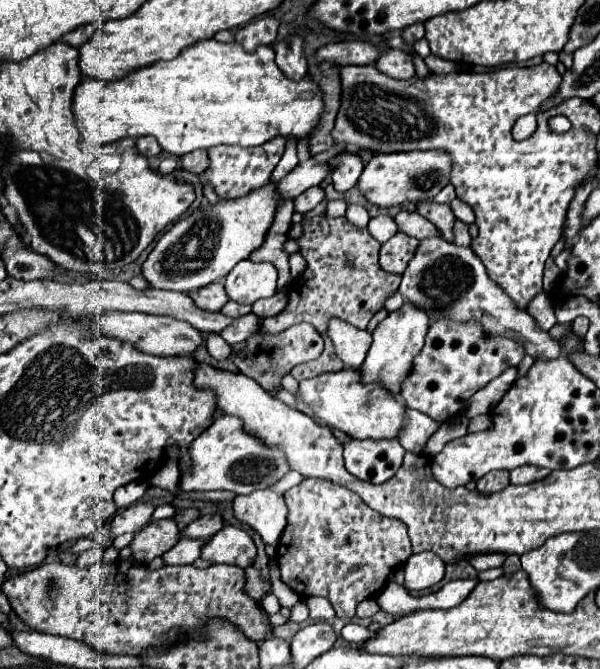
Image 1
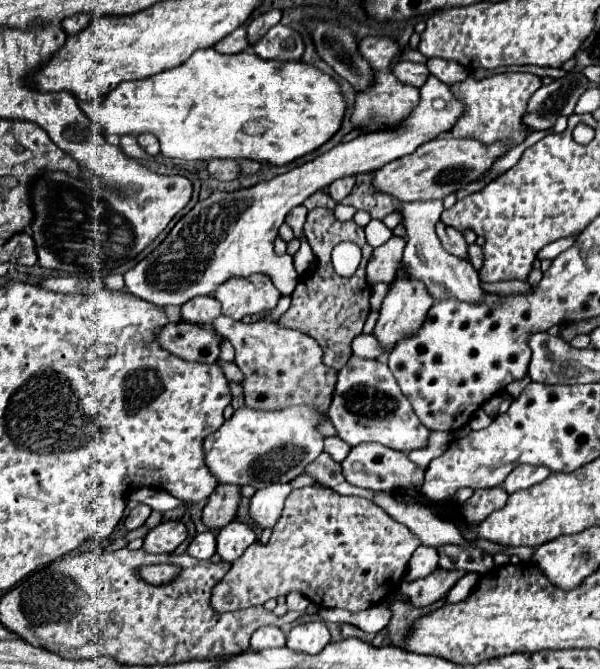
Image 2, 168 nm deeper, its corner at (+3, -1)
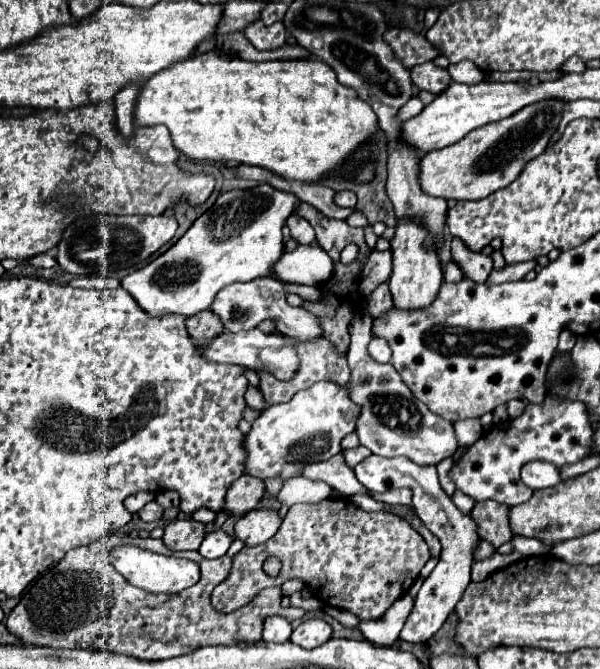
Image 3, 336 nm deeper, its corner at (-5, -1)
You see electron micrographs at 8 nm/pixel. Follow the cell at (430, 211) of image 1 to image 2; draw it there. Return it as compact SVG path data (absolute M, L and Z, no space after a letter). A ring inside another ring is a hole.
M440 220L436 224L436 234L440 236L440 242L446 252L460 256L460 258L466 258L466 240L456 228L450 228L450 226L442 224L442 220Z

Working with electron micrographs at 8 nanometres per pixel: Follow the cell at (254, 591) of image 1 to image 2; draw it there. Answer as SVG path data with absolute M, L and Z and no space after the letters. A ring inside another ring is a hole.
M318 484L292 490L286 498L282 516L272 530L270 542L266 546L254 542L244 552L244 556L232 562L230 572L212 592L212 608L216 612L230 612L260 606L270 598L286 596L290 592L300 592L320 608L344 608L350 612L360 612L380 604L388 594L398 590L406 574L408 560L418 546L420 540L416 534L412 534L404 524L388 516L380 506L364 498L342 496L332 488L324 488Z

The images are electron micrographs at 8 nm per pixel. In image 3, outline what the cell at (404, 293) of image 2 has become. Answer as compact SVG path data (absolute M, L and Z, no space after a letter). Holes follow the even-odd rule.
M398 220L396 234L390 240L390 244L392 244L390 292L394 298L394 306L402 310L426 308L426 304L434 302L442 284L440 260L434 248L430 248L430 236L426 236L426 228L418 228L418 224L410 224L410 220Z

